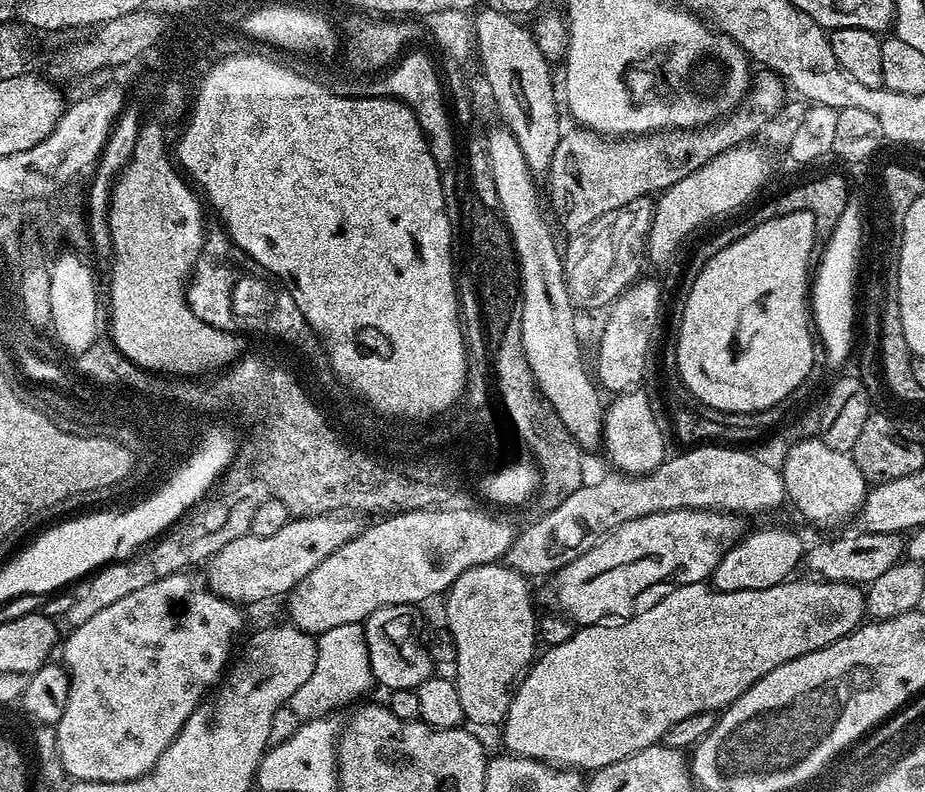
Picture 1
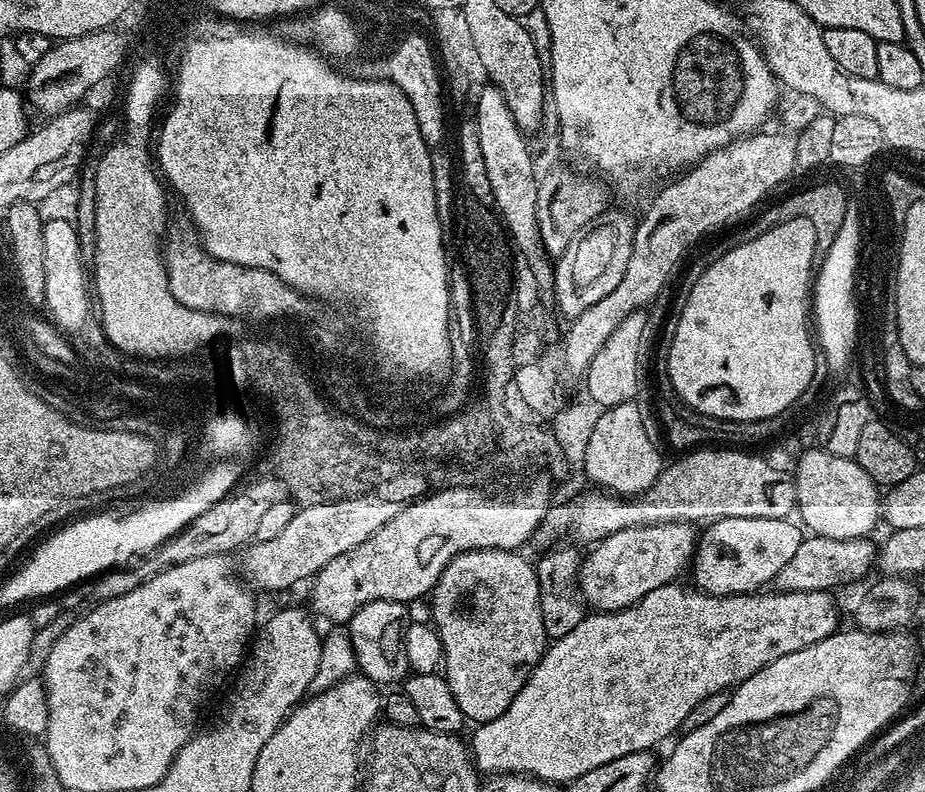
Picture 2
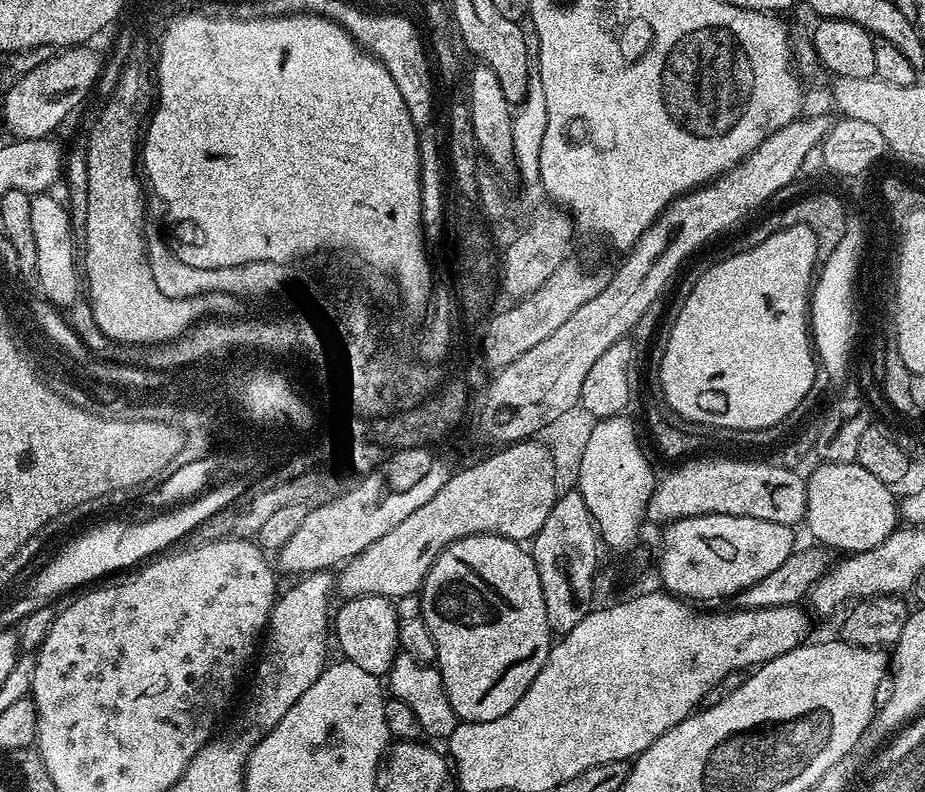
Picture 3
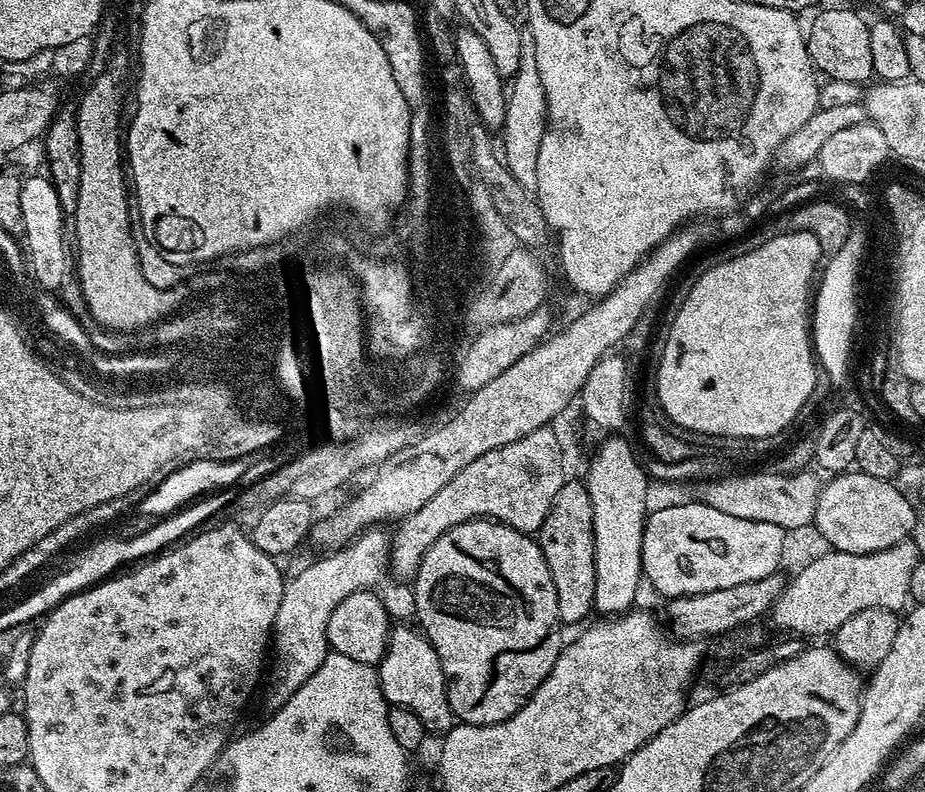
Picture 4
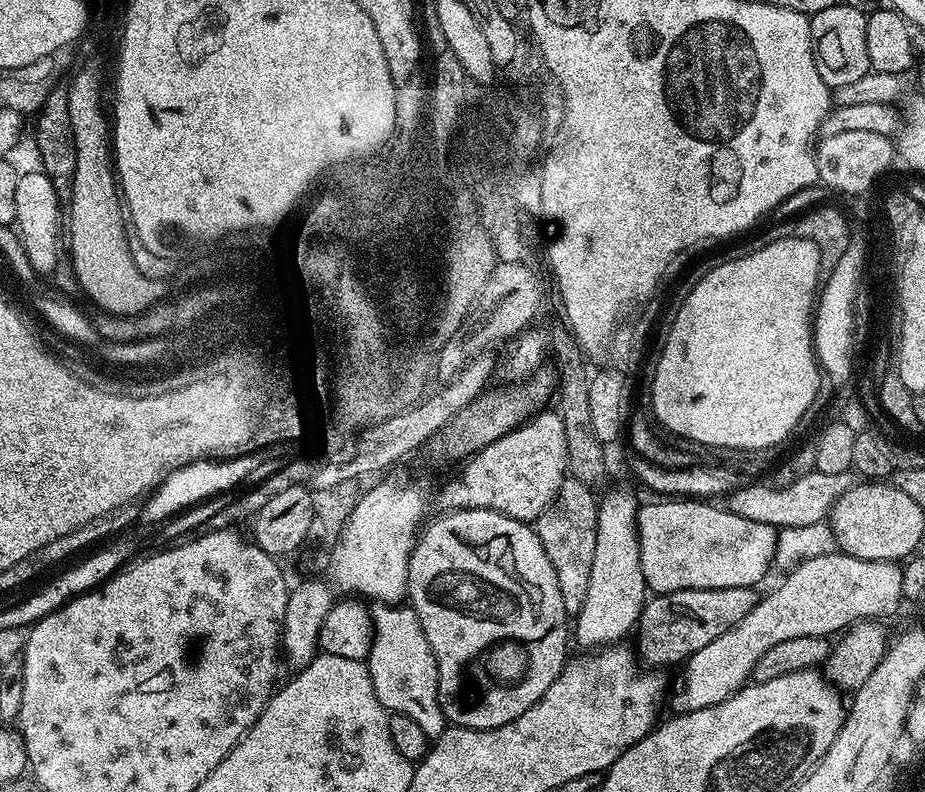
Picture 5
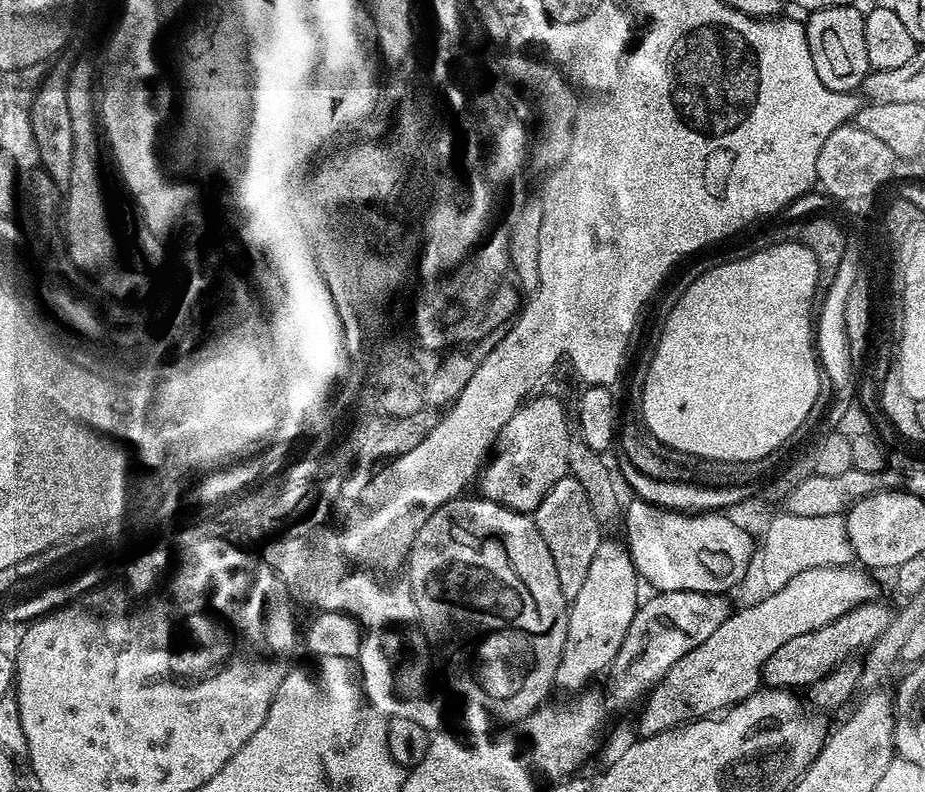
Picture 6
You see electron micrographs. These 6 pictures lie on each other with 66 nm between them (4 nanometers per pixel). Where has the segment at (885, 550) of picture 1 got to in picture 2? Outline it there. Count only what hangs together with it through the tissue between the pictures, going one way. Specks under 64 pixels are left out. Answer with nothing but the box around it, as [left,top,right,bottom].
[774,535,878,592]

